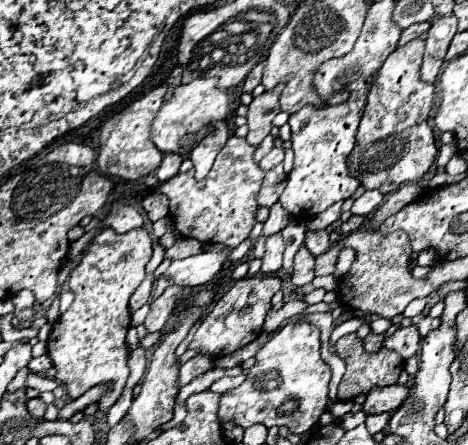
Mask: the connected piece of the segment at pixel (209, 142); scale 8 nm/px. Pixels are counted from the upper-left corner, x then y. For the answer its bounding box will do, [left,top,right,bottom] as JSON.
[190,122,230,180]

